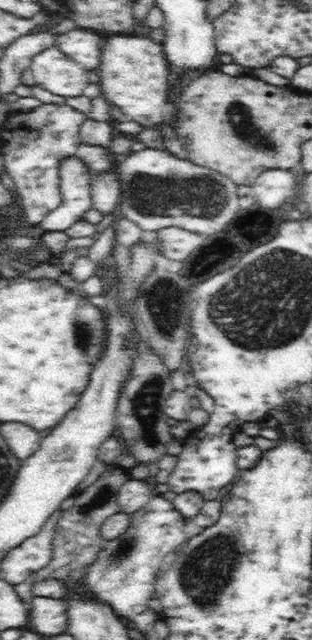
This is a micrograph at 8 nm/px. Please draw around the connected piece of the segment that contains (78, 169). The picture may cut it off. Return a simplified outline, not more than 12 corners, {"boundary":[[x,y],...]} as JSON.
{"boundary":[[76,154],[62,158],[62,202],[38,226],[68,230],[93,209],[92,172]]}

